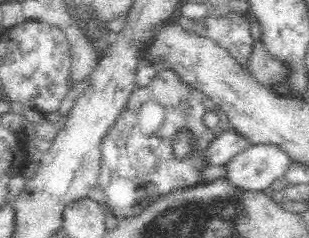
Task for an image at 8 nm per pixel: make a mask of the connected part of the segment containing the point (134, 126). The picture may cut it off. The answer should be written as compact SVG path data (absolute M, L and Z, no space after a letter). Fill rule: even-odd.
M171 67L159 71L151 84L133 89L125 108L101 138L96 181L106 198L105 205L117 218L131 217L173 189L202 182L201 170L206 166L199 157L201 150L225 128L227 118L215 103L211 103L209 95L185 83ZM147 102L163 106L163 121L154 132L145 132L153 130L153 124L145 124L145 120L138 117L140 107ZM213 111L219 116L219 123L215 129L209 129L203 116ZM183 131L191 135L191 150L181 159L176 159L173 155L173 138Z

